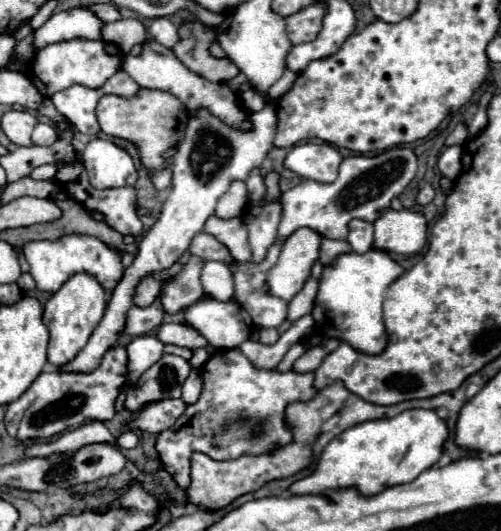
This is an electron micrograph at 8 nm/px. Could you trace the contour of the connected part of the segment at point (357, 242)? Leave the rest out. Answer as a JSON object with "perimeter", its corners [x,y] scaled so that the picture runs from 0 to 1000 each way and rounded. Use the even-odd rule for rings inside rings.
{"perimeter":[[[707,411],[699,422],[695,422],[695,448],[691,448],[699,460],[703,460],[703,471],[715,475],[715,478],[727,478],[743,467],[743,452],[747,452],[747,426],[739,418],[727,418],[727,414],[715,414]]]}

